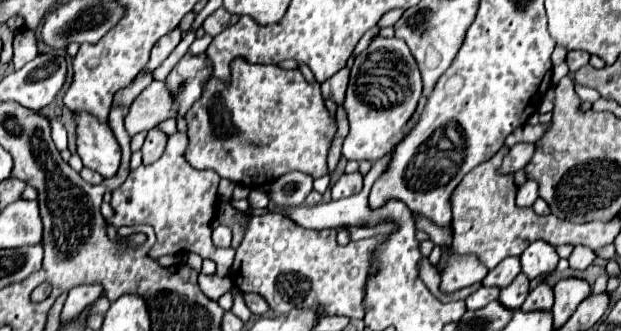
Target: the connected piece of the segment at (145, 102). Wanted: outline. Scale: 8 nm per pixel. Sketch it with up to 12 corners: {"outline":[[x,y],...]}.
{"outline":[[153,80],[125,116],[127,134],[175,116],[165,84]]}

